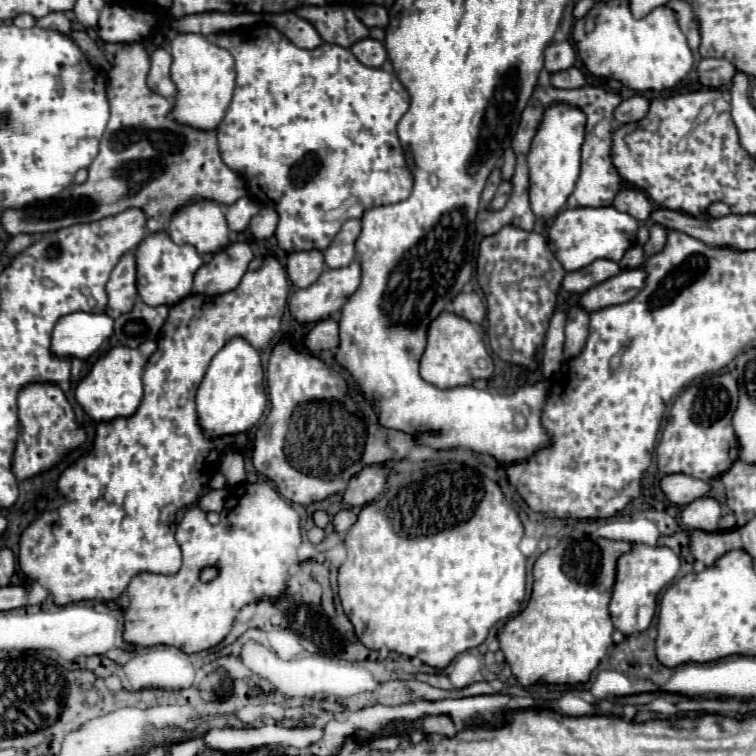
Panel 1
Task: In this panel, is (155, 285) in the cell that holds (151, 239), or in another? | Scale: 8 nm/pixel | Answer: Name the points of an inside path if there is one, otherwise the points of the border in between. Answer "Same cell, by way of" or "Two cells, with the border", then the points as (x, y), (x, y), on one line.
Same cell, by way of (149, 270), (157, 285)

